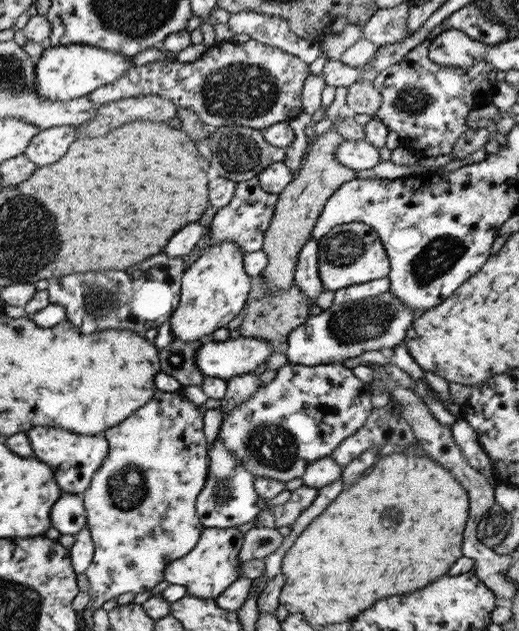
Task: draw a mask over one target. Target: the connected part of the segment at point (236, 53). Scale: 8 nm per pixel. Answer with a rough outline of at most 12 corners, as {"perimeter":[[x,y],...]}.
{"perimeter":[[258,40],[134,66],[87,98],[156,95],[209,128],[303,112],[311,73]]}

